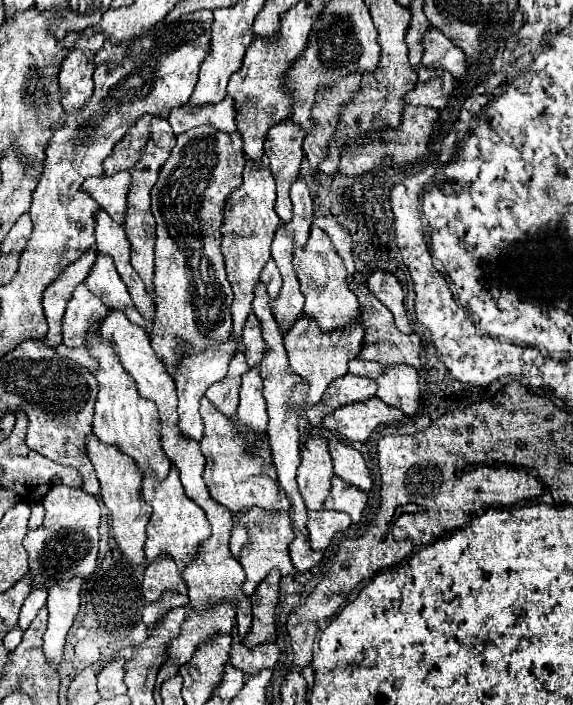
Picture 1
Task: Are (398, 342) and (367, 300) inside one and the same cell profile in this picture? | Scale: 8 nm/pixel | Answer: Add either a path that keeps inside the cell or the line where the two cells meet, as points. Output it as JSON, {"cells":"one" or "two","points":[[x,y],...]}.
{"cells":"one","points":[[379,325]]}

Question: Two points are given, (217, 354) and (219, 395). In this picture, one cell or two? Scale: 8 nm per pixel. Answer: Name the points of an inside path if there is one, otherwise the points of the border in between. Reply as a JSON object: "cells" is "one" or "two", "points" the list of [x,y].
{"cells":"two","points":[[205,396],[206,391],[214,383],[222,381],[226,376],[230,361],[239,348]]}

